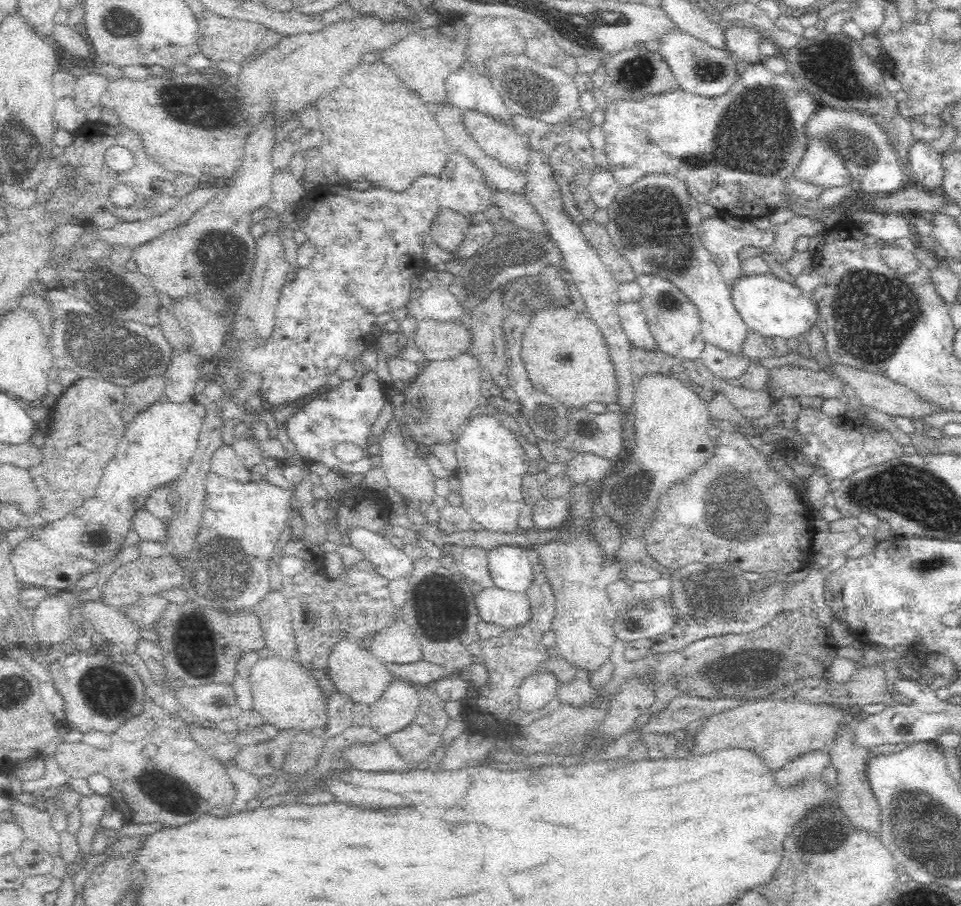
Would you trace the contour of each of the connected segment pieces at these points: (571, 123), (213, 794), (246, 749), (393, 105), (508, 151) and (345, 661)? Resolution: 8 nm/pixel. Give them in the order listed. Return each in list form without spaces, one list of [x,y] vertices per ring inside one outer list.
[[[577,109],[570,115],[568,122],[564,122],[562,126],[548,126],[548,124],[542,124],[542,122],[532,122],[528,118],[522,118],[522,116],[520,118],[514,116],[514,122],[520,126],[522,132],[526,132],[532,146],[542,148],[550,156],[552,166],[558,170],[557,175],[566,179],[568,185],[570,185],[574,198],[578,203],[578,208],[586,219],[592,220],[599,208],[594,204],[587,189],[588,178],[591,178],[592,170],[598,168],[595,161],[592,160],[594,158],[593,145],[588,140],[588,132],[594,126],[590,115],[584,110]]]
[[[146,700],[140,714],[128,718],[120,728],[112,732],[112,746],[108,750],[95,749],[80,742],[58,742],[55,760],[58,766],[72,779],[87,779],[94,772],[102,772],[111,780],[113,804],[122,813],[128,824],[150,824],[157,822],[164,826],[184,826],[200,820],[202,816],[228,816],[228,808],[216,808],[220,801],[234,801],[237,790],[231,776],[226,774],[225,765],[210,758],[190,734],[189,724],[178,716]]]
[[[280,730],[274,740],[255,745],[240,746],[234,764],[240,770],[254,774],[256,778],[266,778],[280,770],[284,762],[286,748],[291,744],[292,732]]]
[[[358,66],[354,72],[344,76],[342,84],[332,94],[328,94],[328,98],[322,98],[316,108],[320,114],[320,126],[324,134],[320,148],[322,160],[330,162],[347,184],[372,182],[376,184],[376,188],[402,192],[412,184],[414,178],[422,174],[440,174],[450,154],[450,142],[446,134],[440,130],[428,106],[418,98],[416,92],[408,90],[388,66]]]
[[[466,112],[462,124],[488,158],[496,160],[508,170],[524,172],[528,150],[520,138],[516,138],[516,132],[512,128],[478,112]]]
[[[340,641],[333,648],[329,659],[330,680],[336,684],[338,692],[347,695],[352,701],[363,707],[368,707],[380,702],[388,688],[398,680],[397,676],[388,670],[387,665],[374,657],[367,647],[358,647],[350,641]]]

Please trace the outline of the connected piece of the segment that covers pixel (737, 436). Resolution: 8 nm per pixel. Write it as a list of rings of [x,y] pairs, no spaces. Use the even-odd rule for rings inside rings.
[[[740,429],[733,431],[723,430],[716,438],[714,444],[714,454],[712,458],[699,468],[694,476],[685,480],[680,485],[674,485],[668,494],[660,500],[657,513],[655,514],[655,523],[651,531],[647,534],[648,549],[650,549],[650,557],[644,560],[643,564],[658,569],[658,571],[666,572],[680,569],[688,564],[700,563],[705,565],[718,564],[720,567],[736,567],[744,568],[745,572],[756,572],[761,576],[765,576],[767,572],[774,572],[776,575],[790,576],[792,572],[798,572],[804,568],[810,568],[812,562],[816,557],[816,552],[812,544],[814,540],[814,523],[818,516],[818,511],[809,504],[808,500],[804,500],[800,489],[795,488],[792,482],[777,468],[774,468],[770,463],[769,458],[765,457],[756,448],[752,447],[750,438]]]

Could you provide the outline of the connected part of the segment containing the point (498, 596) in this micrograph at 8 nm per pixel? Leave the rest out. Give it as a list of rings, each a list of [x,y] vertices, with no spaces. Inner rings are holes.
[[[500,588],[481,589],[475,596],[481,620],[504,629],[516,630],[528,626],[534,618],[532,600],[526,593],[512,593]]]

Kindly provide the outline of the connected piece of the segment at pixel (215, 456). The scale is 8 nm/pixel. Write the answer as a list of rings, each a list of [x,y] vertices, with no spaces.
[[[222,443],[214,450],[210,460],[210,470],[218,476],[241,483],[251,481],[252,472],[240,465],[240,459],[234,453],[232,444]]]

